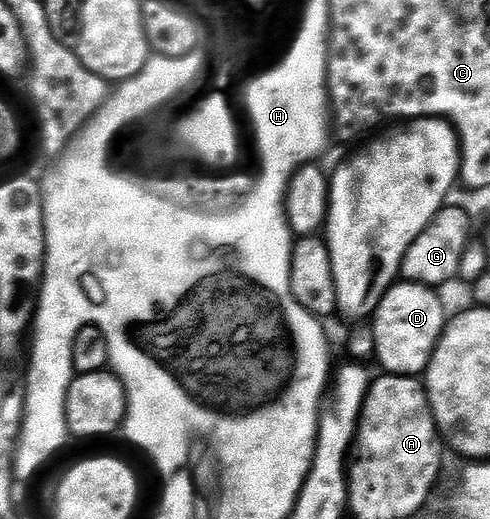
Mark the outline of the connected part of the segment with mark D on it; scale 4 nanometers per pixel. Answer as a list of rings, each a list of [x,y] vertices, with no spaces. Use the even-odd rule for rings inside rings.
[[[402,281],[394,284],[381,297],[371,325],[375,332],[375,358],[381,361],[381,370],[387,374],[404,374],[406,376],[424,375],[433,349],[447,325],[445,306],[436,289],[416,282]]]

